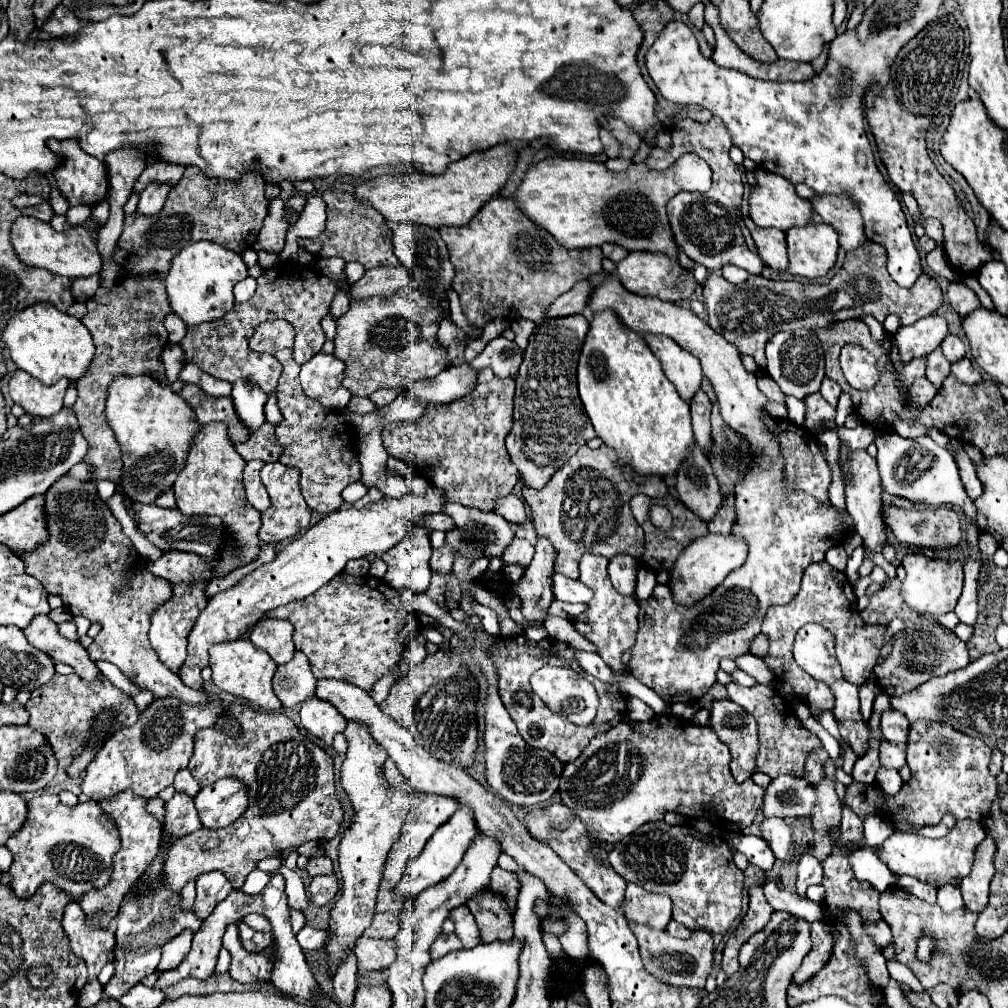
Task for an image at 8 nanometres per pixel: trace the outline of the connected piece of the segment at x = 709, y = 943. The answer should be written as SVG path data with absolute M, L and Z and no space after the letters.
M627 922L627 924L639 942L641 960L649 974L657 976L657 980L669 986L697 988L697 990L705 988L705 980L713 968L713 952L715 952L715 942L709 932L695 930L689 940L677 940L669 936L665 930L657 932L645 924L635 924L635 922Z

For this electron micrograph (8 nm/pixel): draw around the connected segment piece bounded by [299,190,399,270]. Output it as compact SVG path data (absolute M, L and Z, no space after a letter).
M327 190L323 194L323 200L327 204L327 228L313 240L299 238L301 248L317 258L339 256L345 262L359 262L365 266L365 270L371 270L377 264L399 264L397 256L393 254L391 230L385 218L375 208L369 208L369 204L361 204L351 192Z

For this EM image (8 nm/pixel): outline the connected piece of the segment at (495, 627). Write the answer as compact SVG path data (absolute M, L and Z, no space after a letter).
M476 601L472 603L472 606L484 630L489 634L500 636L500 619L498 614L490 608L478 604Z

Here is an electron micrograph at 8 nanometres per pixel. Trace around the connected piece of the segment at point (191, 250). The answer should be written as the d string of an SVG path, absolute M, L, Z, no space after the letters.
M201 240L195 242L187 248L183 248L171 262L171 268L165 276L165 290L167 290L167 300L171 310L181 316L181 320L187 326L203 324L203 322L213 322L221 316L225 316L233 304L233 286L249 276L245 262L241 260L239 254L209 242Z

